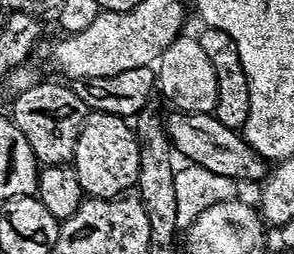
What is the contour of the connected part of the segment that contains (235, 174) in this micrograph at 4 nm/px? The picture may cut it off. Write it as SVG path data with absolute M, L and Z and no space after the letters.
M172 111L172 116L166 117L167 136L171 142L171 147L180 156L183 155L184 161L190 162L196 168L204 168L206 172L213 174L221 174L225 178L242 182L242 180L262 181L269 171L268 161L257 154L257 150L253 150L253 146L249 146L249 142L236 129L222 125L221 122L210 112L207 113L182 113L180 111Z

